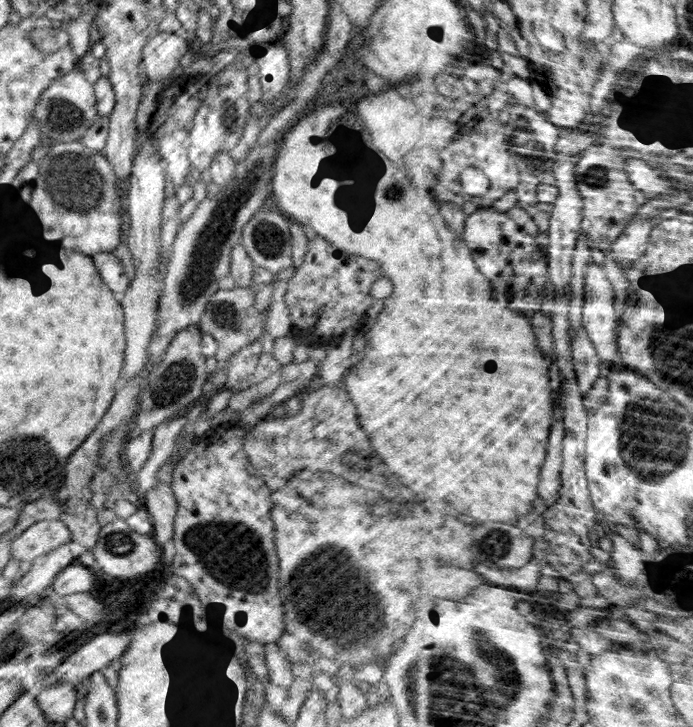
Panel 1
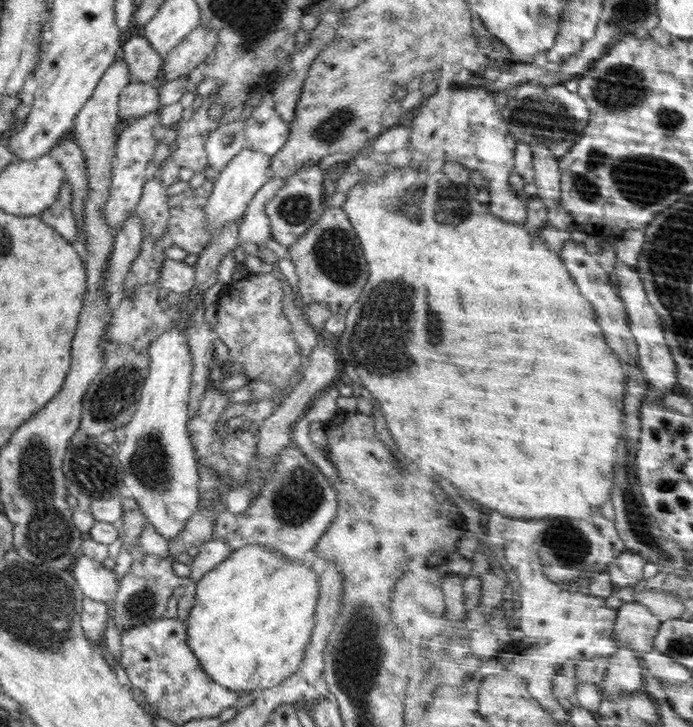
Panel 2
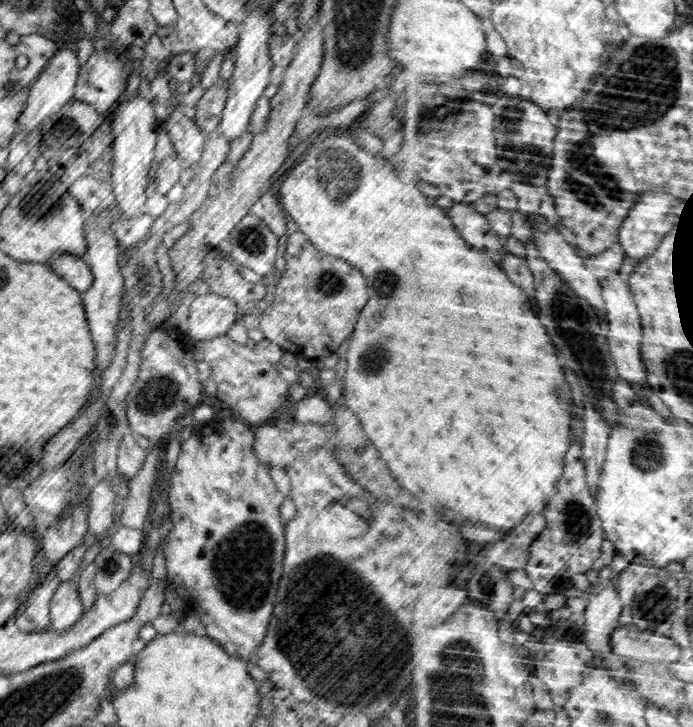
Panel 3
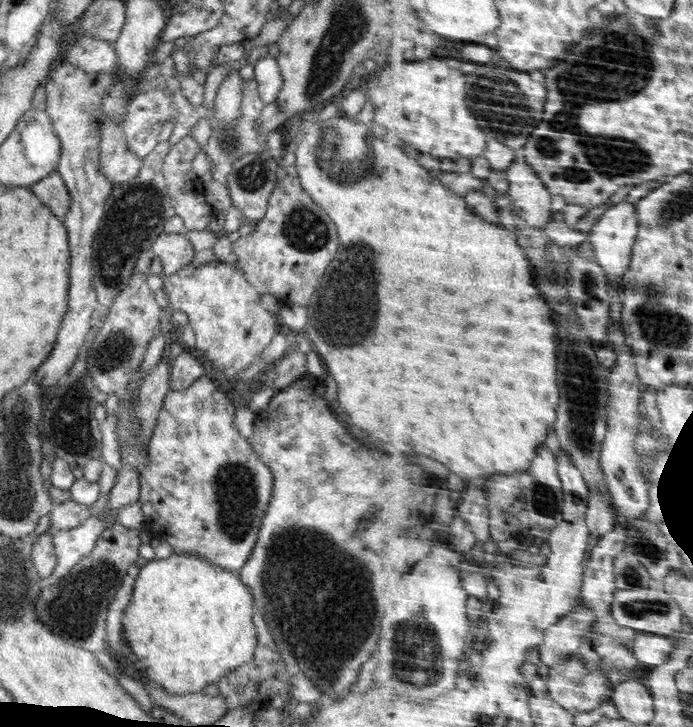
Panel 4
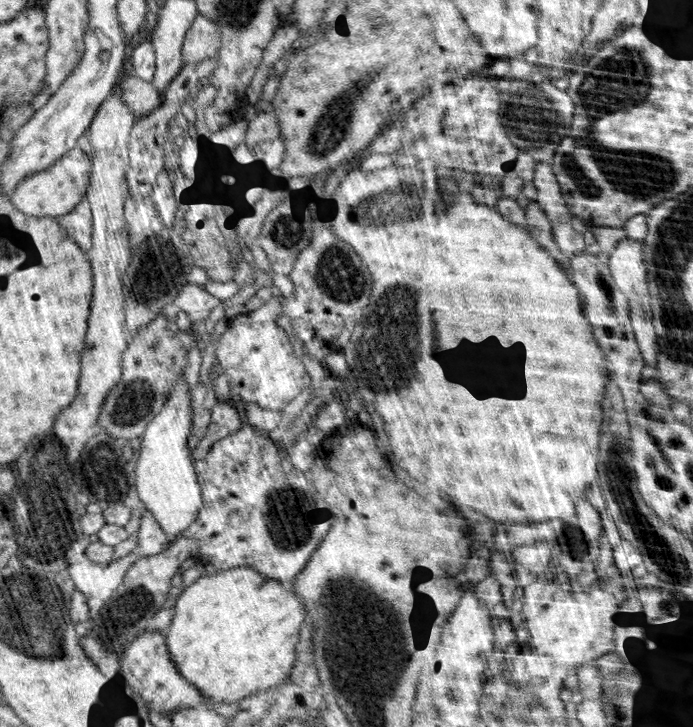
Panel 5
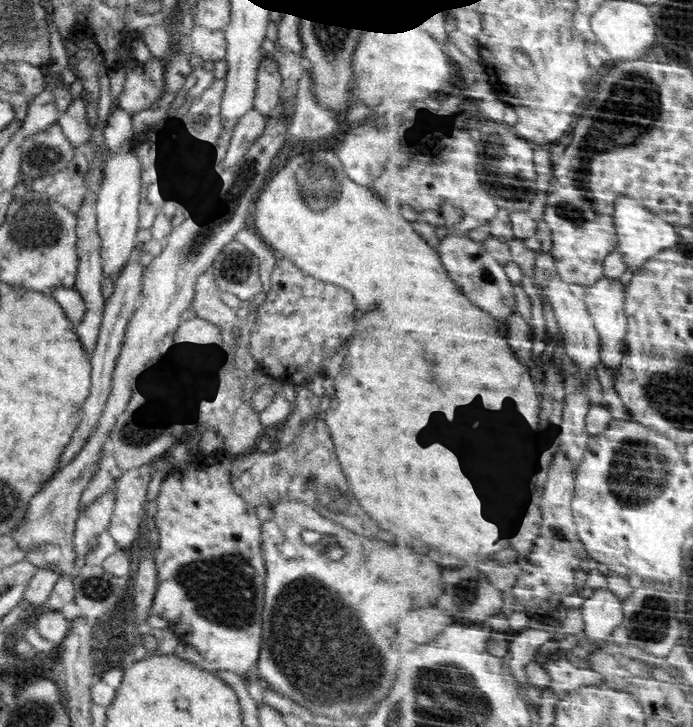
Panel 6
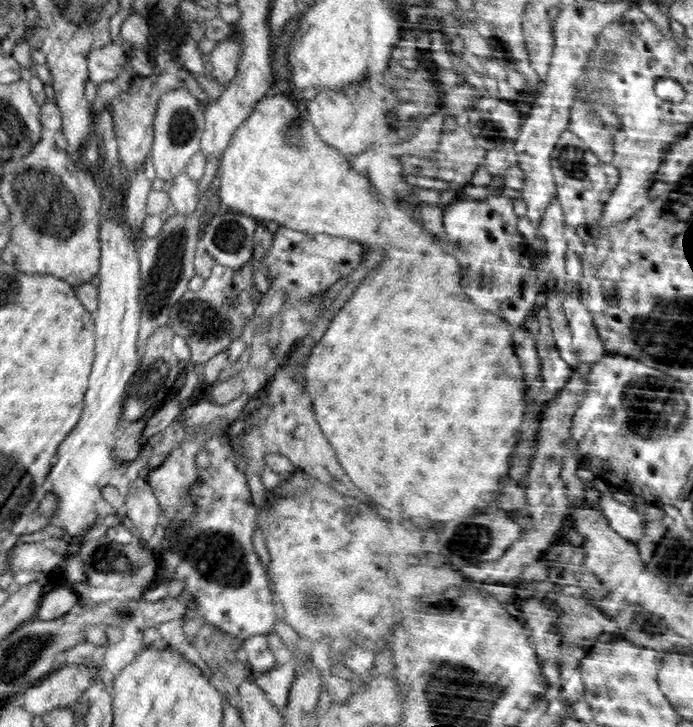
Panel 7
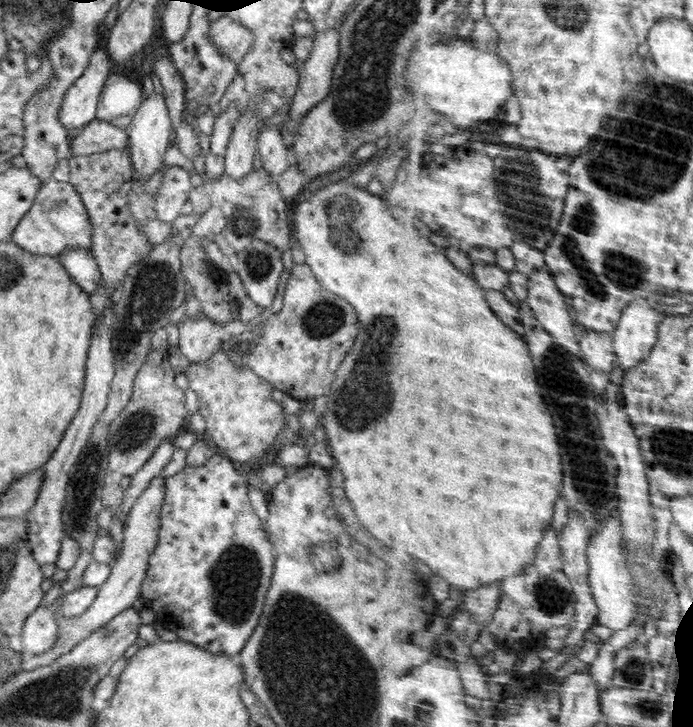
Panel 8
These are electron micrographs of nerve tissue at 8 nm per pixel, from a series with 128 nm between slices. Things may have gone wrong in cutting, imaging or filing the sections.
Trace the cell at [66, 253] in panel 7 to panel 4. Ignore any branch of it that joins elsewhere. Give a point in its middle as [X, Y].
[32, 153]

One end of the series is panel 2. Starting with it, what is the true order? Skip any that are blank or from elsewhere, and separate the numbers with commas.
2, 5, 4, 8, 3, 6, 1, 7

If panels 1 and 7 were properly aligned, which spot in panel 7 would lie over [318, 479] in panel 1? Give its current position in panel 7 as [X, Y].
[293, 475]

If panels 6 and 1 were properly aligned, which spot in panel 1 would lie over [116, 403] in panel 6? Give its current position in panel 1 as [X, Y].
[144, 366]

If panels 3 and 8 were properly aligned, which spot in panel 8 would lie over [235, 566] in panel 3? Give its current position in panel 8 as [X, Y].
[214, 591]

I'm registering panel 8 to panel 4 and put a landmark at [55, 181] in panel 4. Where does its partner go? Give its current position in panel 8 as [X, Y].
[78, 247]

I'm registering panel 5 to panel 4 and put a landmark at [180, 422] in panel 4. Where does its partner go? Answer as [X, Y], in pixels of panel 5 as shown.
[217, 461]

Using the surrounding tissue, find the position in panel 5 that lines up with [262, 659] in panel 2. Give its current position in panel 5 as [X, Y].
[256, 656]

